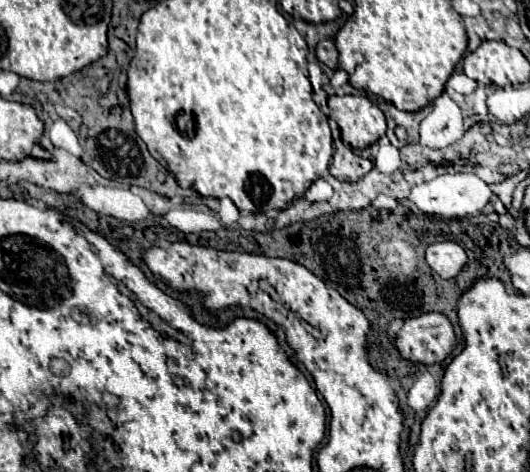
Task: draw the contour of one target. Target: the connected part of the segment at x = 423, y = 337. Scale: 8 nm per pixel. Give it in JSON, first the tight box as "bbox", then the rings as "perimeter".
{"bbox":[393,313,455,363],"perimeter":[[[423,313],[405,319],[393,341],[401,359],[413,363],[441,363],[455,347],[455,333],[441,313]]]}

